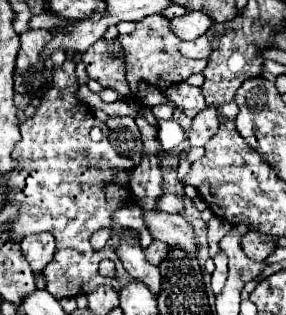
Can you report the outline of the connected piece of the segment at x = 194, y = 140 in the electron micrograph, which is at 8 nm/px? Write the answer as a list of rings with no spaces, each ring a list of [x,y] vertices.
[[[207,105],[199,115],[193,117],[191,131],[187,133],[189,145],[191,147],[203,147],[209,141],[209,137],[213,135],[213,131],[217,131],[217,123],[219,123],[217,107]]]

